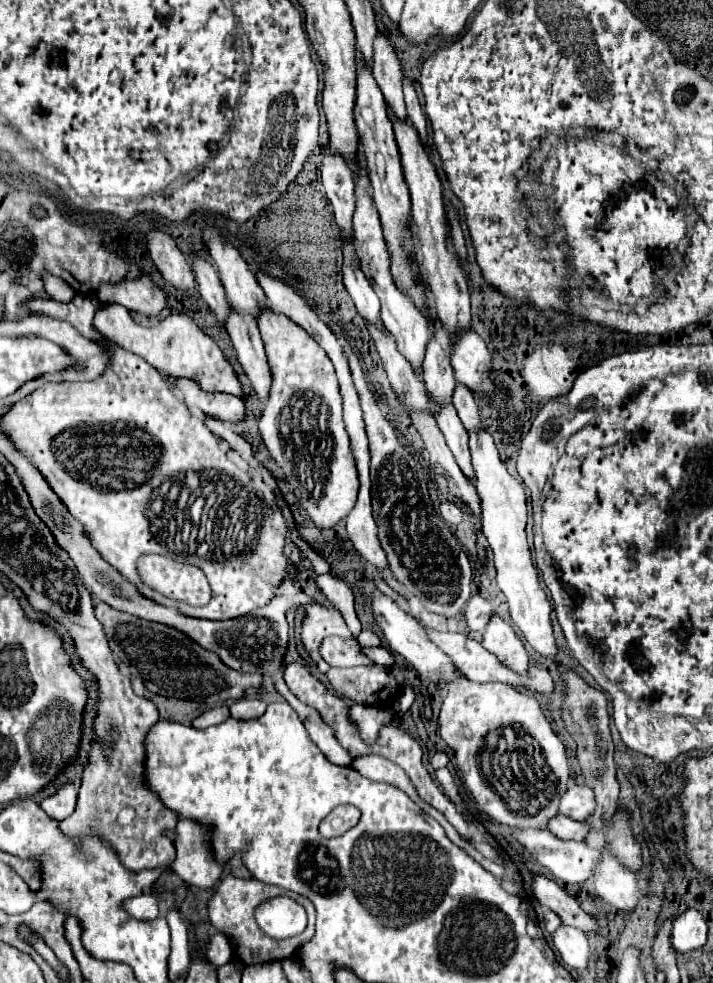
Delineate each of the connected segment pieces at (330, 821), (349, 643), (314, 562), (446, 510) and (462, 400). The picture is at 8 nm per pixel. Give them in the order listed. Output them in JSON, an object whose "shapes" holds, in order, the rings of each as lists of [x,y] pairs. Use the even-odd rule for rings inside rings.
{"shapes":[[[[336,806],[322,822],[320,822],[320,834],[324,838],[334,838],[350,830],[360,818],[358,808],[354,806]]],[[[326,638],[322,642],[322,658],[330,664],[330,666],[362,666],[362,664],[372,664],[372,660],[368,660],[362,652],[360,646],[356,642],[356,638]]],[[[300,540],[300,552],[302,552],[302,558],[306,558],[306,560],[310,562],[310,570],[312,570],[312,574],[314,574],[314,576],[324,574],[324,572],[328,572],[328,570],[330,570],[328,562],[326,562],[324,558],[316,556],[316,554],[306,546],[306,542],[302,542],[302,540]]],[[[442,502],[442,504],[440,504],[440,516],[442,516],[442,520],[444,520],[446,524],[450,524],[450,526],[456,526],[456,524],[462,520],[460,508],[458,508],[456,504],[452,504],[452,502]]],[[[462,384],[456,386],[452,404],[454,404],[454,408],[456,408],[456,412],[458,412],[462,424],[464,424],[464,428],[466,428],[468,432],[482,428],[480,416],[478,416],[478,404],[476,404],[476,400],[474,400],[474,394],[472,394],[466,386],[462,386]]]]}

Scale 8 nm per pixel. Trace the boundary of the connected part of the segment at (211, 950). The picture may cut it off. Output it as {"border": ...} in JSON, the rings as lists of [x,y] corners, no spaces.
{"border":[[[222,934],[210,936],[204,942],[204,950],[206,950],[206,960],[214,966],[220,966],[232,958],[232,946],[226,940],[226,936],[222,936]]]}

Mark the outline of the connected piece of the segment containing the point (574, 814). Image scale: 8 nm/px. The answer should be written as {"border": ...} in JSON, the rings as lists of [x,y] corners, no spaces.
{"border":[[[574,784],[560,800],[560,814],[572,820],[586,820],[594,810],[594,792],[584,784]]]}

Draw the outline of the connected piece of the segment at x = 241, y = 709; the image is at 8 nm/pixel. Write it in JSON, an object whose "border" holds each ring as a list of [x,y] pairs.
{"border":[[[238,700],[230,706],[232,718],[238,720],[250,720],[250,718],[258,718],[266,712],[266,702],[264,700]]]}

